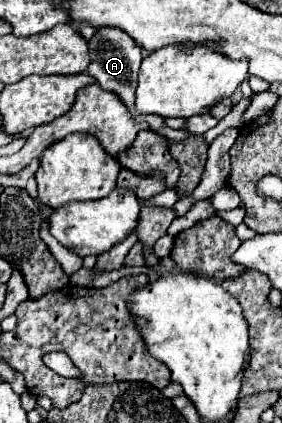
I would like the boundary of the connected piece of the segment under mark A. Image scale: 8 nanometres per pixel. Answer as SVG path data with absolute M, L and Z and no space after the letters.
M96 30L94 40L90 40L88 44L90 44L90 58L94 58L90 62L90 66L88 66L88 72L98 80L100 88L118 94L118 98L132 112L132 116L134 116L134 120L138 124L148 124L152 130L164 128L164 118L162 116L156 116L156 114L140 114L134 108L136 88L132 88L132 84L138 84L138 70L140 70L140 62L142 62L140 46L126 32L122 32L122 30Z

